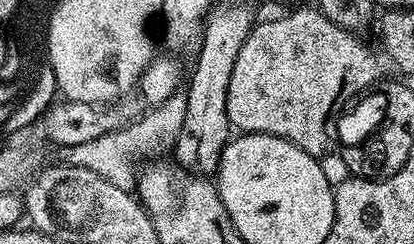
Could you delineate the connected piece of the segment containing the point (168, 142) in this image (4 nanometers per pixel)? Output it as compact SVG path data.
M183 93L171 94L163 103L152 106L147 113L137 121L124 124L113 132L106 132L98 139L91 139L86 143L60 145L52 151L52 160L67 166L86 167L102 178L108 179L115 187L132 192L137 185L137 164L150 160L156 156L155 151L167 152L174 148L177 135L185 121L185 107L187 96Z

